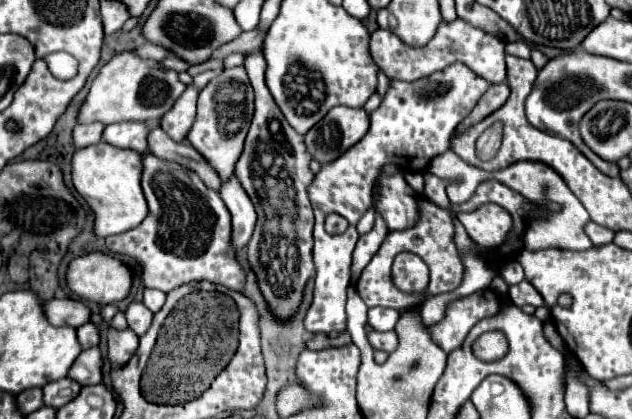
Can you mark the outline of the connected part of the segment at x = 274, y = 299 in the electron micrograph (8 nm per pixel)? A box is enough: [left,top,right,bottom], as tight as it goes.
[235,51,313,319]

